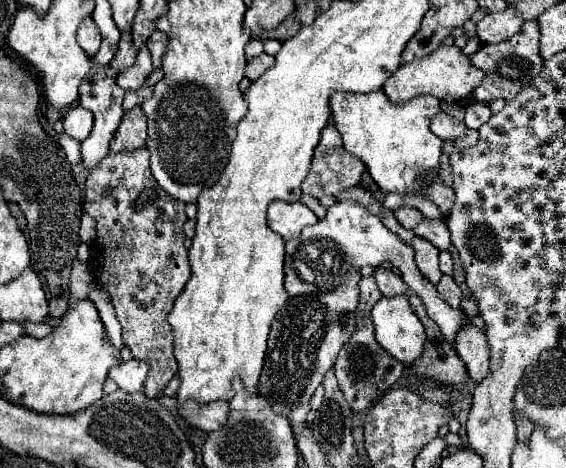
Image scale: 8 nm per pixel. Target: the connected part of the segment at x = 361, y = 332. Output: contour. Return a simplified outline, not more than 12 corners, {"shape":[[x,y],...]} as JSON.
{"shape":[[361,278],[357,330],[333,366],[353,412],[399,380],[405,364],[373,334],[375,278]]}

